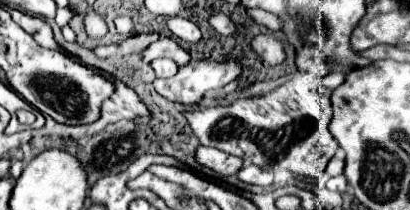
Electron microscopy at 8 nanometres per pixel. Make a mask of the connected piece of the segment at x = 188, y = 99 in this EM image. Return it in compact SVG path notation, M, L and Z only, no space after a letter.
M190 61L186 67L180 67L174 77L155 79L153 86L168 101L182 105L198 105L206 91L224 87L226 83L234 81L240 73L242 67L238 65L238 61Z

